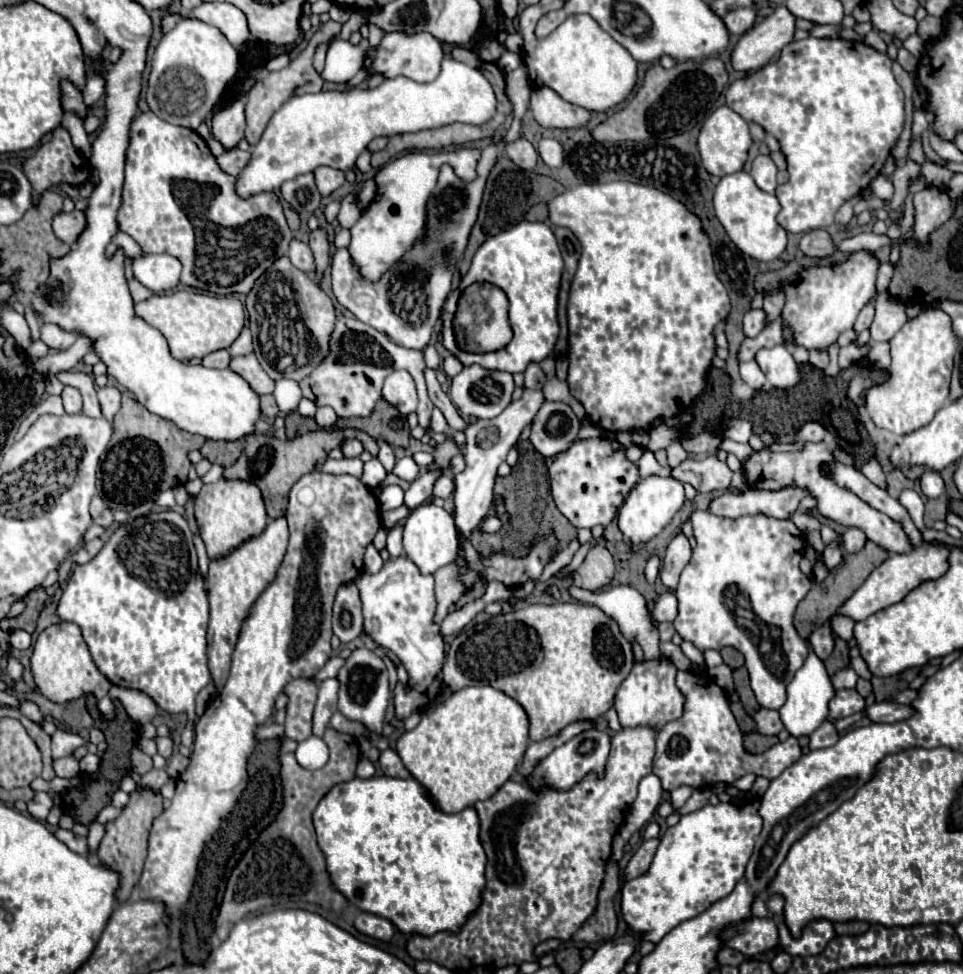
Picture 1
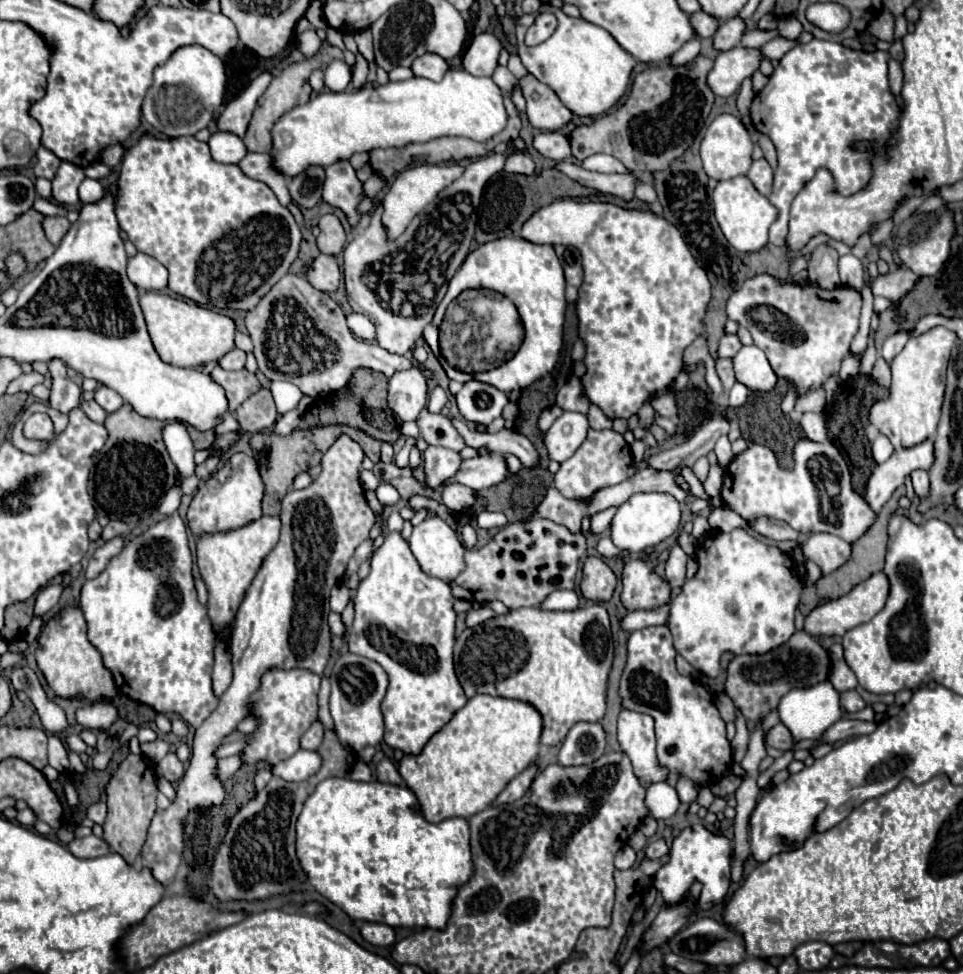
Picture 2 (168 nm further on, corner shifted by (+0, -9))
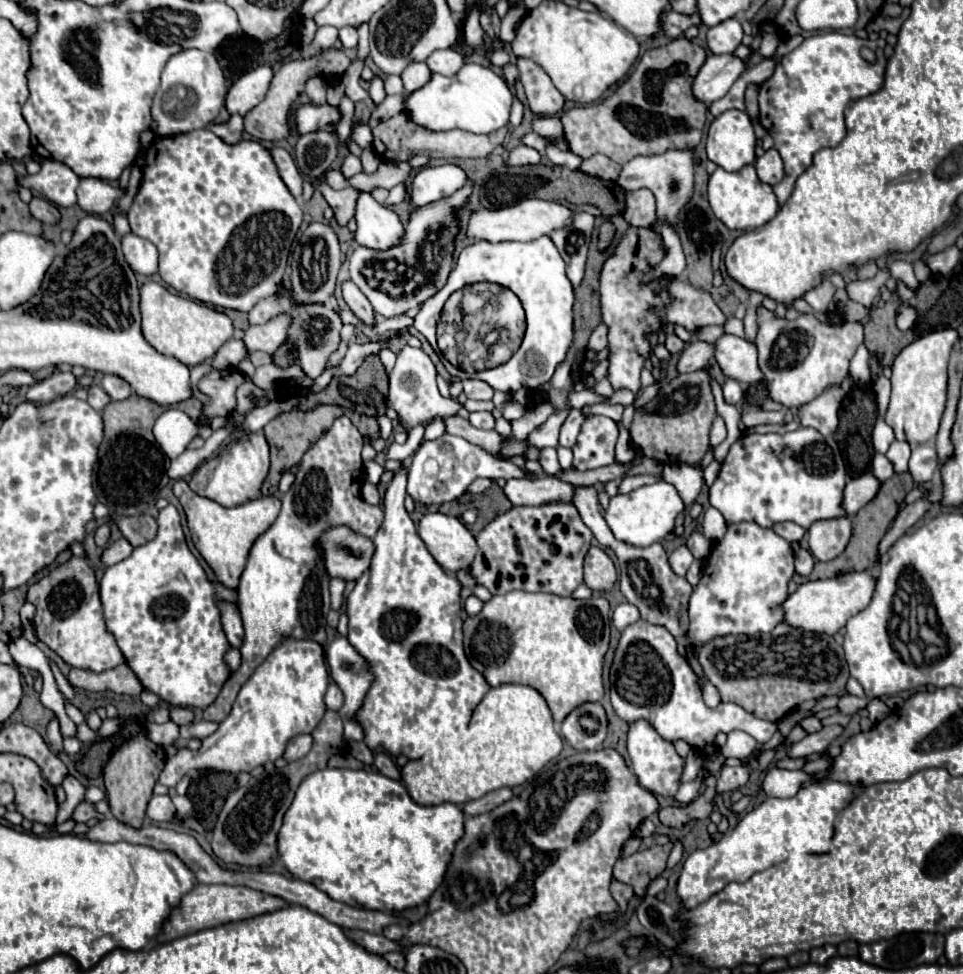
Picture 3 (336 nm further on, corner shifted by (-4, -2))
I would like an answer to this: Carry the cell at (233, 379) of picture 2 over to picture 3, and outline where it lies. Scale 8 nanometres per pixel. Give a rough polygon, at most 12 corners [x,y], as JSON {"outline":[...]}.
{"outline":[[235,369],[209,371],[199,391],[209,397],[201,417],[235,411],[235,389],[245,377]]}

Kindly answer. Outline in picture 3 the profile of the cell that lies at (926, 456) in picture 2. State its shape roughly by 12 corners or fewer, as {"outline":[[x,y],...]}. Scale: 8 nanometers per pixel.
{"outline":[[871,473],[851,479],[841,507],[855,515],[877,495],[881,481]]}

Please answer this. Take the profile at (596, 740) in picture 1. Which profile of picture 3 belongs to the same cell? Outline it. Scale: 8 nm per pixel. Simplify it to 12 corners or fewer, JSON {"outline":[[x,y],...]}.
{"outline":[[601,703],[577,705],[561,733],[577,751],[607,737]]}

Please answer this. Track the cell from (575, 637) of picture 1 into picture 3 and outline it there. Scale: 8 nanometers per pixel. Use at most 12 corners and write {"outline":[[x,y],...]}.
{"outline":[[493,595],[465,619],[491,687],[559,723],[603,697],[609,603]]}

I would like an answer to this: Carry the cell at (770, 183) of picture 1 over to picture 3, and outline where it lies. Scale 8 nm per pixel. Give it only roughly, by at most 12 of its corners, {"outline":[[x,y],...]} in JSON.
{"outline":[[769,149],[757,157],[759,179],[769,185],[785,175],[781,155]]}

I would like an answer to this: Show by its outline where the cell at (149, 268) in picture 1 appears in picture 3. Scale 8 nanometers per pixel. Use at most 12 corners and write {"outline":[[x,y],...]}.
{"outline":[[135,233],[121,237],[125,261],[139,275],[157,273],[157,247]]}

